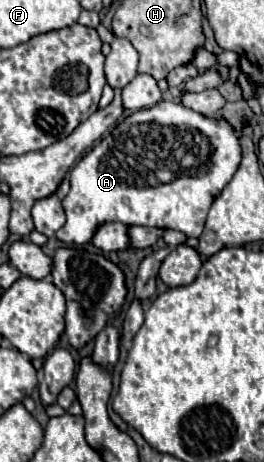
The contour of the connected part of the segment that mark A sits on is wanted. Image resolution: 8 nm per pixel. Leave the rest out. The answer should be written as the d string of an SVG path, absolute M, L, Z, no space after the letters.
M174 101L130 113L70 171L72 189L62 199L66 223L56 237L82 245L106 221L176 229L198 237L214 197L230 183L240 159L240 141L224 119L204 117Z

